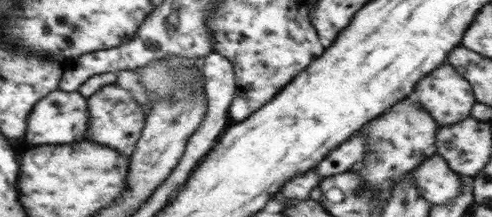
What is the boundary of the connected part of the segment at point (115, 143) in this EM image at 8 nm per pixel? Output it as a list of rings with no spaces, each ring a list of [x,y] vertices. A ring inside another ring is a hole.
[[[107,85],[87,98],[87,107],[89,107],[90,115],[87,123],[87,131],[89,131],[87,139],[109,146],[130,158],[135,151],[146,120],[145,110],[139,106],[133,94],[117,85]]]

